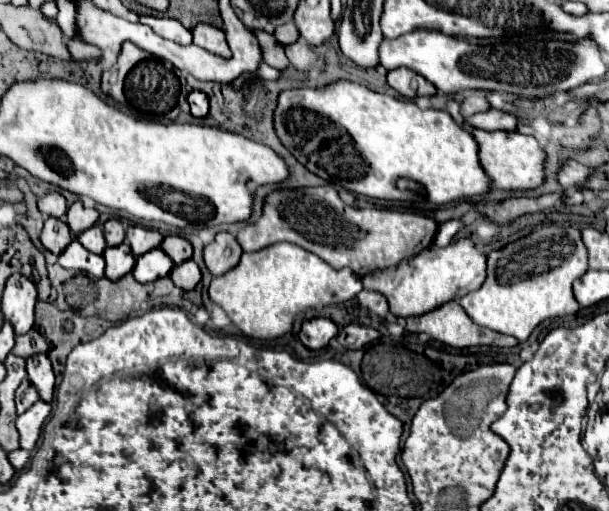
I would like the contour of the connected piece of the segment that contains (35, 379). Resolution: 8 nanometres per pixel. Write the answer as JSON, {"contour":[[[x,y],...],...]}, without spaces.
{"contour":[[[32,355],[26,359],[26,371],[30,383],[36,387],[42,401],[50,403],[54,393],[54,371],[50,365],[50,359],[46,355]]]}

